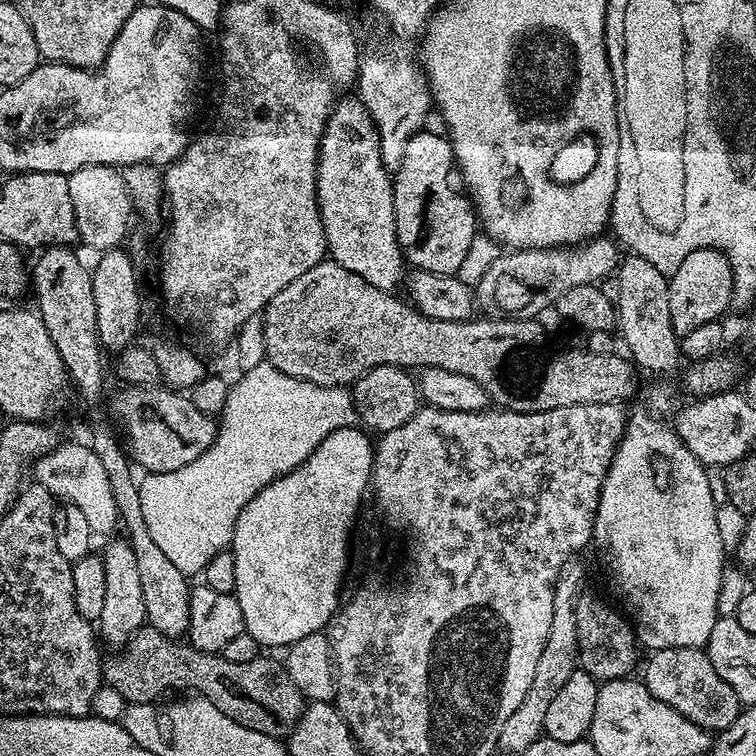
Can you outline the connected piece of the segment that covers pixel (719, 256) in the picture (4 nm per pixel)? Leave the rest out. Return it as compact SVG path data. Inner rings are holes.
M699 248L686 254L678 270L671 273L668 282L670 322L673 323L677 337L690 334L697 326L702 326L711 320L720 320L723 312L732 304L733 290L734 274L724 252L716 248Z

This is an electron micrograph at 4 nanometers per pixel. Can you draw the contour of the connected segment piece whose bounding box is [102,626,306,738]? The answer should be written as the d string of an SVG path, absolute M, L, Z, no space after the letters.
M149 626L139 628L127 644L113 652L116 653L109 660L107 657L103 661L102 680L103 683L114 686L114 690L118 690L118 694L122 694L122 698L129 704L155 704L163 697L160 695L171 688L192 688L188 690L214 702L214 706L218 706L218 710L222 710L226 718L234 718L234 722L250 730L258 730L262 734L277 738L287 737L306 707L306 698L288 677L287 667L281 661L279 664L276 660L267 660L267 655L264 654L256 656L254 662L230 662L222 654L203 652L190 642L164 636Z

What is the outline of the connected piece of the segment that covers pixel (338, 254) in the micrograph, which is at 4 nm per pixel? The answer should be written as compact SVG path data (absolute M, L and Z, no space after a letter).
M343 95L328 116L320 139L319 162L316 166L316 200L320 206L329 257L351 273L365 278L372 286L384 291L395 291L395 287L403 281L406 261L397 241L391 175L382 162L377 128L365 104L357 95Z

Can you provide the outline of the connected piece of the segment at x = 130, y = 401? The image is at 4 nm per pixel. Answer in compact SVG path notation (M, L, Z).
M124 386L121 388L122 388L121 392L118 393L117 396L113 398L112 406L110 405L110 408L111 408L111 411L114 413L114 416L115 416L114 411L116 411L116 416L118 419L120 419L120 422L118 421L118 428L119 428L119 431L122 433L123 443L126 445L127 455L131 457L131 459L135 461L136 464L137 462L140 463L141 466L145 468L143 470L145 473L151 474L154 472L169 472L170 470L182 470L182 466L190 466L190 462L194 462L194 458L202 458L202 454L206 454L206 450L210 450L210 446L212 445L212 443L216 441L216 429L218 427L217 421L213 419L213 417L209 415L209 413L203 412L202 410L198 410L198 406L194 406L194 402L192 401L192 399L189 398L187 395L185 395L183 391L173 390L171 387L168 387L168 386L155 386L155 387Z

